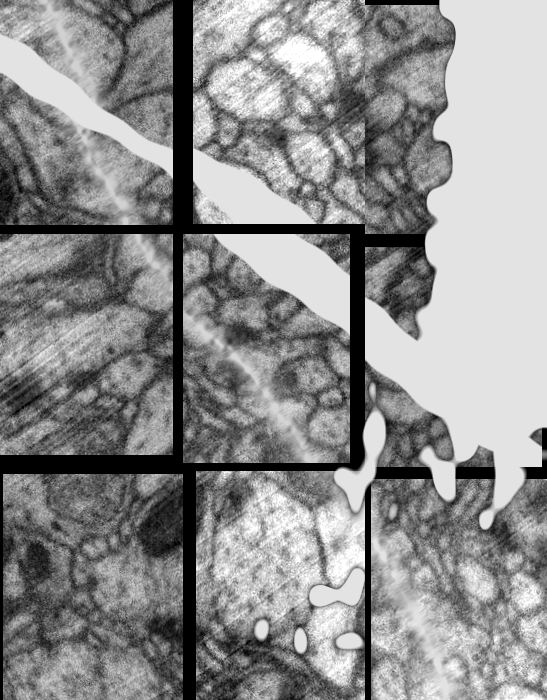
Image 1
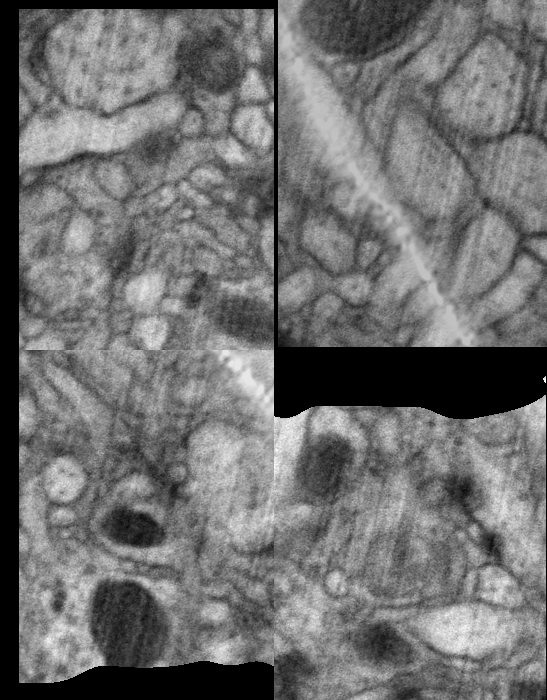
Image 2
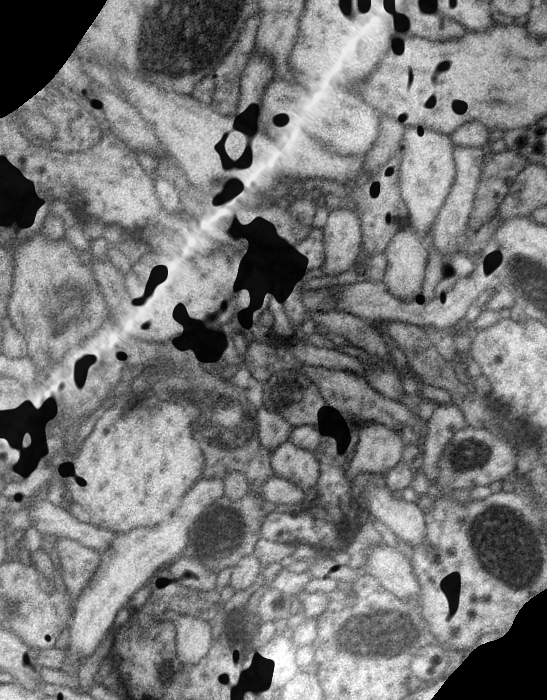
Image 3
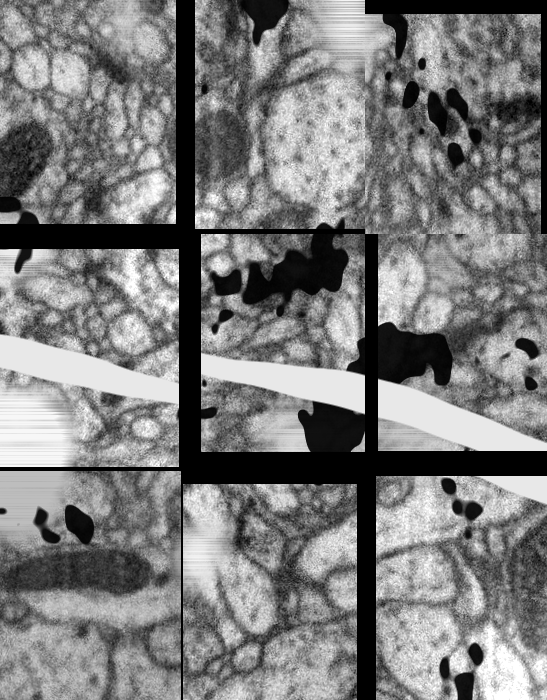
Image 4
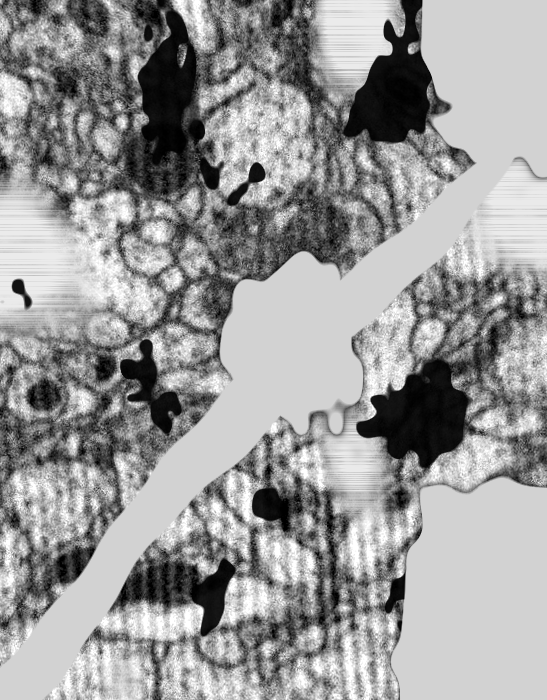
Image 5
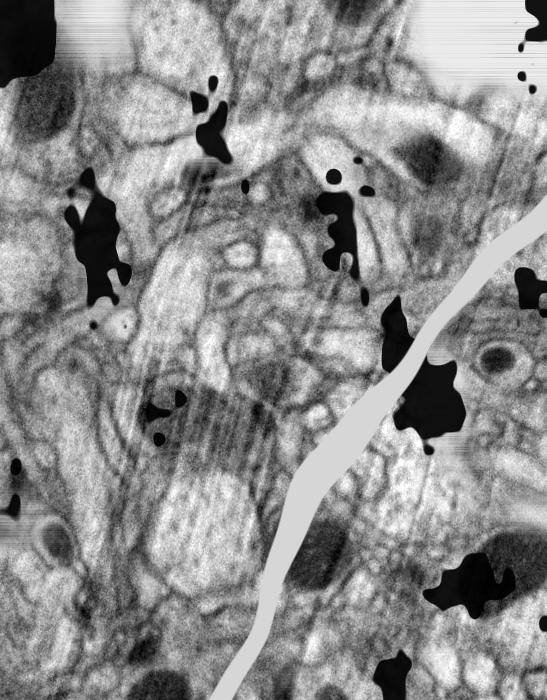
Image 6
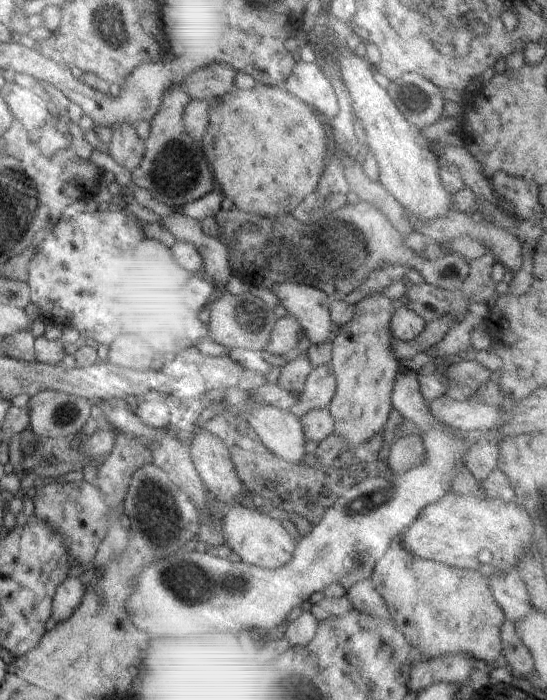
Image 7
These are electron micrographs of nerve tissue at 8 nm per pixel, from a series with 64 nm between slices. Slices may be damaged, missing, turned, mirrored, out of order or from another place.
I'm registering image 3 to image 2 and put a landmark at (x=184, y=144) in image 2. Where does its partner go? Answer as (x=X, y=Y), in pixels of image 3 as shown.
(x=241, y=509)

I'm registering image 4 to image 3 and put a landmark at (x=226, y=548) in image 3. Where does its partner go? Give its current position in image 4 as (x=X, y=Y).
(x=202, y=141)

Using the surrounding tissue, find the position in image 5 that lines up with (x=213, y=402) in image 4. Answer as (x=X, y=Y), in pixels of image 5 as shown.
(x=184, y=398)

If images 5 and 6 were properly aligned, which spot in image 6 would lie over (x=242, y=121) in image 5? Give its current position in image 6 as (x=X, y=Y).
(x=215, y=559)

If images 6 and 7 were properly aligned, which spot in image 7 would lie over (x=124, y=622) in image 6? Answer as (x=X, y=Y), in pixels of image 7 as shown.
(x=322, y=42)

